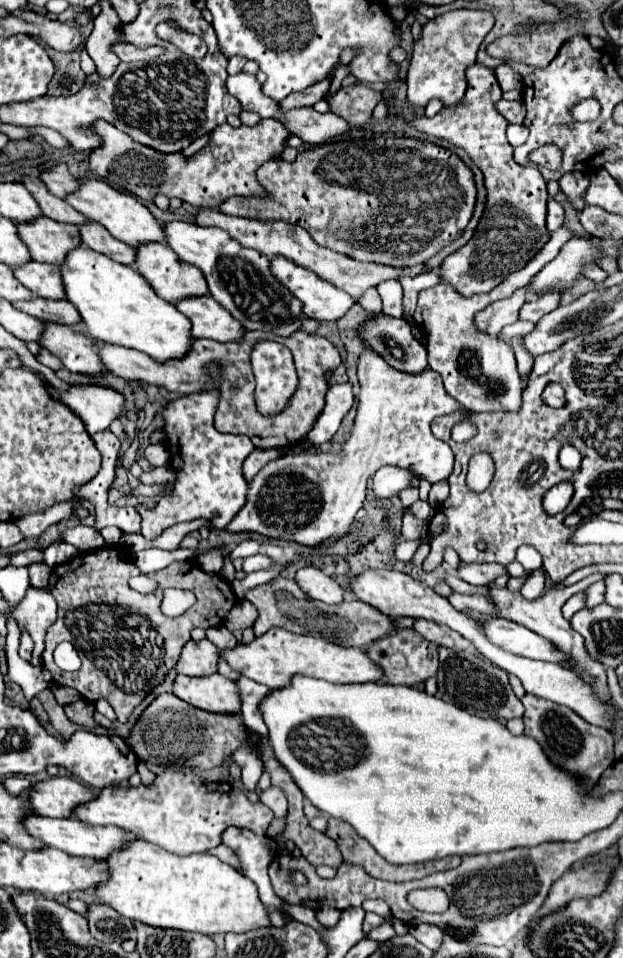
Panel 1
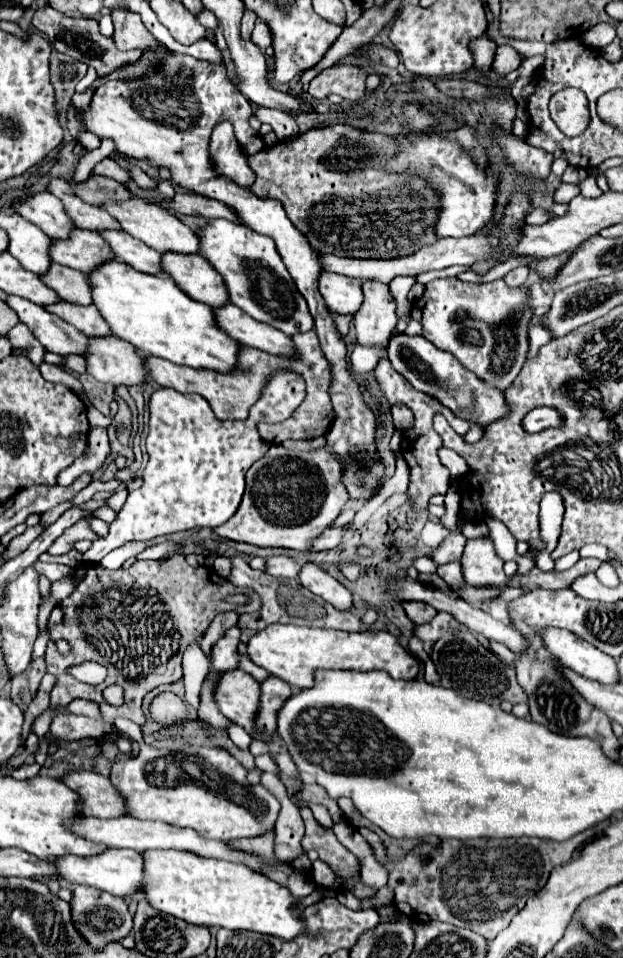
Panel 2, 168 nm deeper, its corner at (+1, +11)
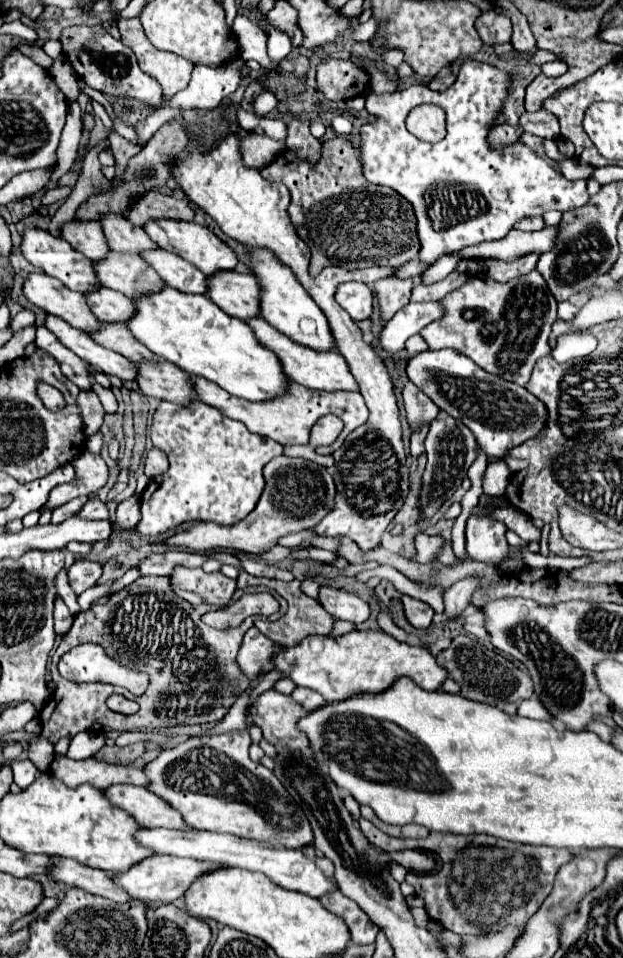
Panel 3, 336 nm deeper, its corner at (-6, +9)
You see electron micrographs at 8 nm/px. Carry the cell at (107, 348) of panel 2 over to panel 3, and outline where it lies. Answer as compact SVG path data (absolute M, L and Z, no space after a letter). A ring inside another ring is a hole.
M169 361L161 363L139 363L137 383L141 393L161 401L171 401L177 405L191 403L195 399L191 377Z

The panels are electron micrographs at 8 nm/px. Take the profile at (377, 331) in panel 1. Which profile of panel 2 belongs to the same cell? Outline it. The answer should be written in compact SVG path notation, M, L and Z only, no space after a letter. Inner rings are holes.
M392 333L390 341L388 341L388 359L390 359L392 367L410 381L410 385L414 385L418 391L438 399L442 405L450 407L456 415L460 415L468 421L474 421L474 423L480 423L486 427L488 423L504 417L508 411L502 391L480 381L474 373L464 369L460 365L460 361L456 361L456 357L452 357L446 351L436 349L422 335Z

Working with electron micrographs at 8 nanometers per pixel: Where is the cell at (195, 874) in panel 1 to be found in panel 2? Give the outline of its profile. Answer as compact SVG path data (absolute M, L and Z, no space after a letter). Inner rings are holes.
M148 849L144 851L144 877L148 877L148 885L144 885L142 893L146 901L156 911L174 915L192 925L258 931L286 941L306 931L302 915L290 913L290 905L298 899L294 899L286 887L246 865L214 861L212 857L178 849Z

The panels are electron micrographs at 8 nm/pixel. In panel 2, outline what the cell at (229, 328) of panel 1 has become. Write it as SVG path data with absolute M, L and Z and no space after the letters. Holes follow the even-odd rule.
M226 303L222 307L212 307L212 315L216 325L240 345L256 347L272 355L286 355L286 357L294 355L294 347L288 335L280 333L270 325L264 325L262 321L248 317L236 305Z

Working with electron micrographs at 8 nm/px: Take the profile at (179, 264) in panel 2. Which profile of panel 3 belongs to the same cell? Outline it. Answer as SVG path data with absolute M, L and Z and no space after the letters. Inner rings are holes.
M221 271L207 279L207 297L213 299L227 315L241 321L261 317L259 281L251 273Z

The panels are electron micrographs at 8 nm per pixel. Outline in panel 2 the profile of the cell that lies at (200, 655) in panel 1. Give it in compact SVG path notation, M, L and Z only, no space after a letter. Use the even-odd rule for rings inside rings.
M232 627L228 629L228 633L224 633L224 637L220 637L220 641L216 641L216 645L212 645L210 651L210 667L212 669L236 669L238 667L238 659L236 659L236 647L240 643L240 629Z

